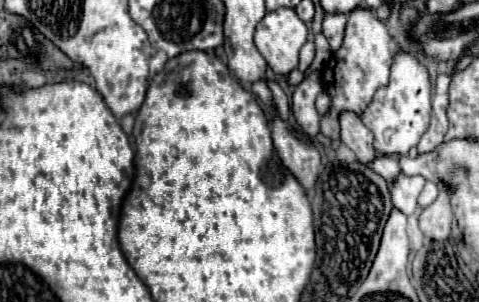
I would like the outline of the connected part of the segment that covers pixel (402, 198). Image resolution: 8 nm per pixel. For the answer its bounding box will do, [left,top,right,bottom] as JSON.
[391,176,425,216]

